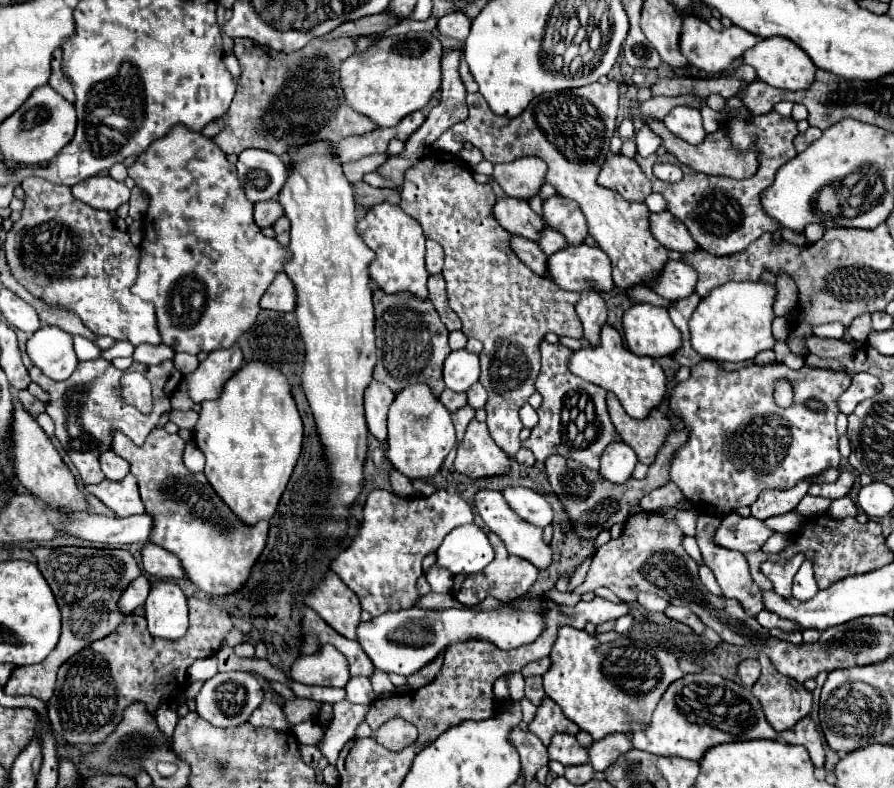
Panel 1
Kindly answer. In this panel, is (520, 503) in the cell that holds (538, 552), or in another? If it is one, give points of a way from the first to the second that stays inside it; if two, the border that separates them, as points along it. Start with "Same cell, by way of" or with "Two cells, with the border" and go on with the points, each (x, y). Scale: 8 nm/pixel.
Two cells, with the border (501, 493), (507, 500), (507, 505), (517, 515), (520, 515), (525, 521), (540, 527), (542, 530)

